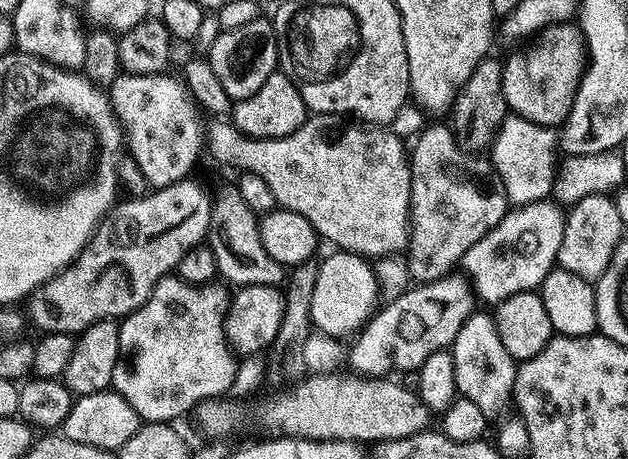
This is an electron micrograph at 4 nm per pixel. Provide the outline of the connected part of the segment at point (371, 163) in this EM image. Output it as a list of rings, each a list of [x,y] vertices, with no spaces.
[[[312,113],[305,120],[305,124],[301,124],[301,128],[297,128],[297,132],[293,132],[289,136],[281,136],[280,138],[254,138],[245,132],[241,132],[235,127],[235,123],[226,117],[215,116],[210,121],[211,123],[206,123],[205,126],[206,153],[211,153],[221,165],[232,166],[235,172],[261,176],[261,180],[265,180],[265,184],[269,184],[269,192],[273,192],[276,203],[284,210],[297,212],[297,216],[305,216],[305,220],[309,220],[309,224],[313,224],[313,228],[318,232],[320,239],[327,241],[328,238],[335,245],[332,247],[339,250],[347,250],[351,254],[362,254],[368,260],[378,260],[386,256],[395,256],[400,252],[406,251],[409,227],[411,225],[411,164],[408,151],[405,149],[404,139],[395,135],[391,128],[384,128],[379,124],[355,124],[359,126],[345,131],[340,138],[327,138],[328,115]]]

